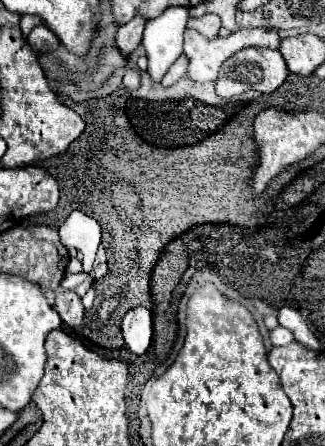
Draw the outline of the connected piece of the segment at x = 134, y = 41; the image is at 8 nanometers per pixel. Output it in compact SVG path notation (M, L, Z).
M138 16L134 20L130 20L128 24L122 24L118 30L116 30L116 46L120 48L120 52L124 56L130 56L138 44L142 42L142 32L144 32L144 24L146 24L146 18Z

